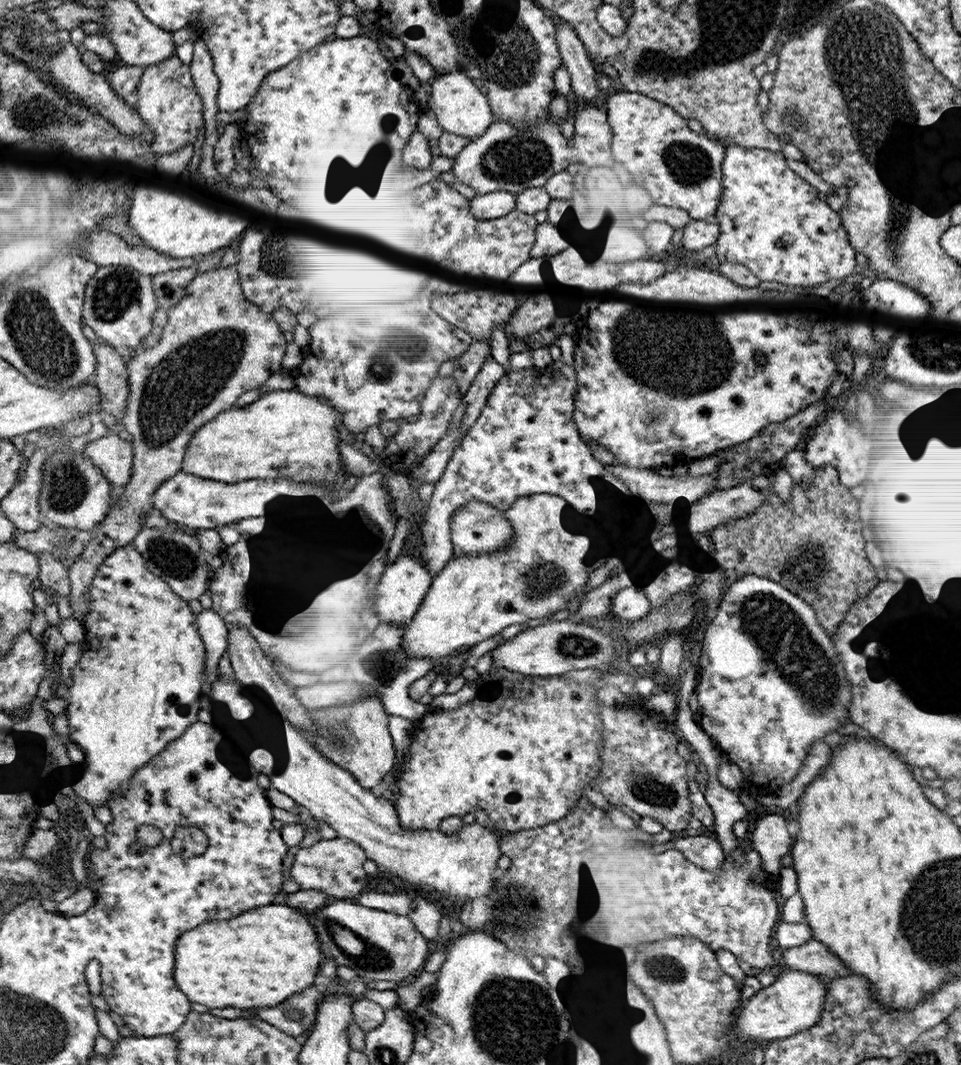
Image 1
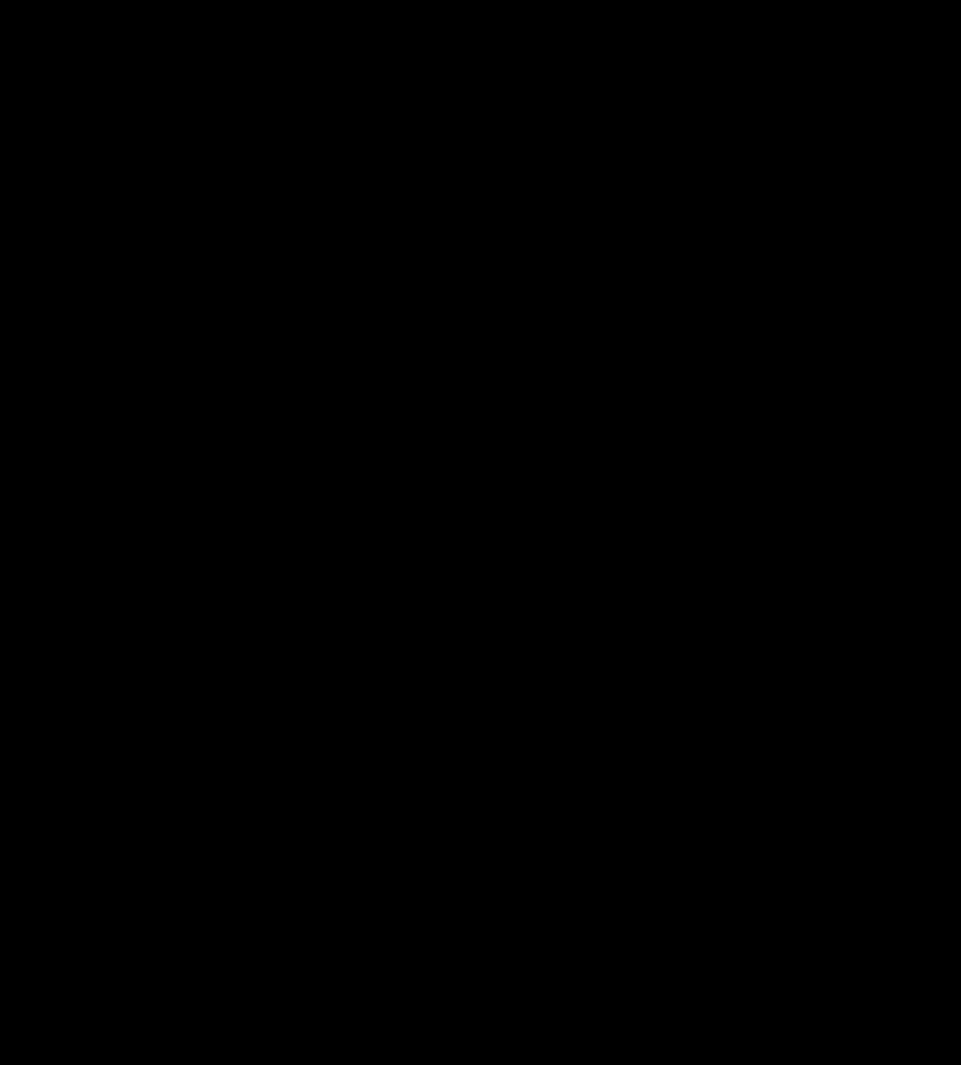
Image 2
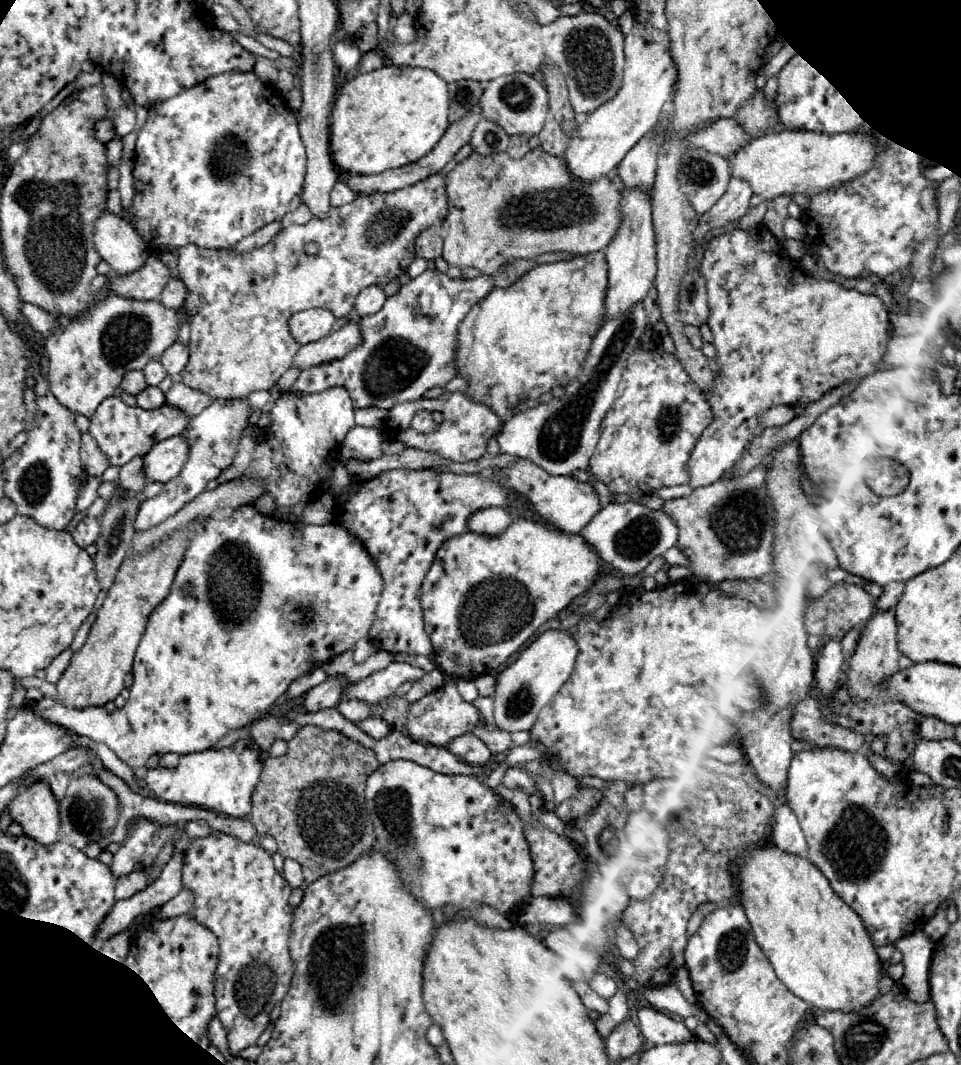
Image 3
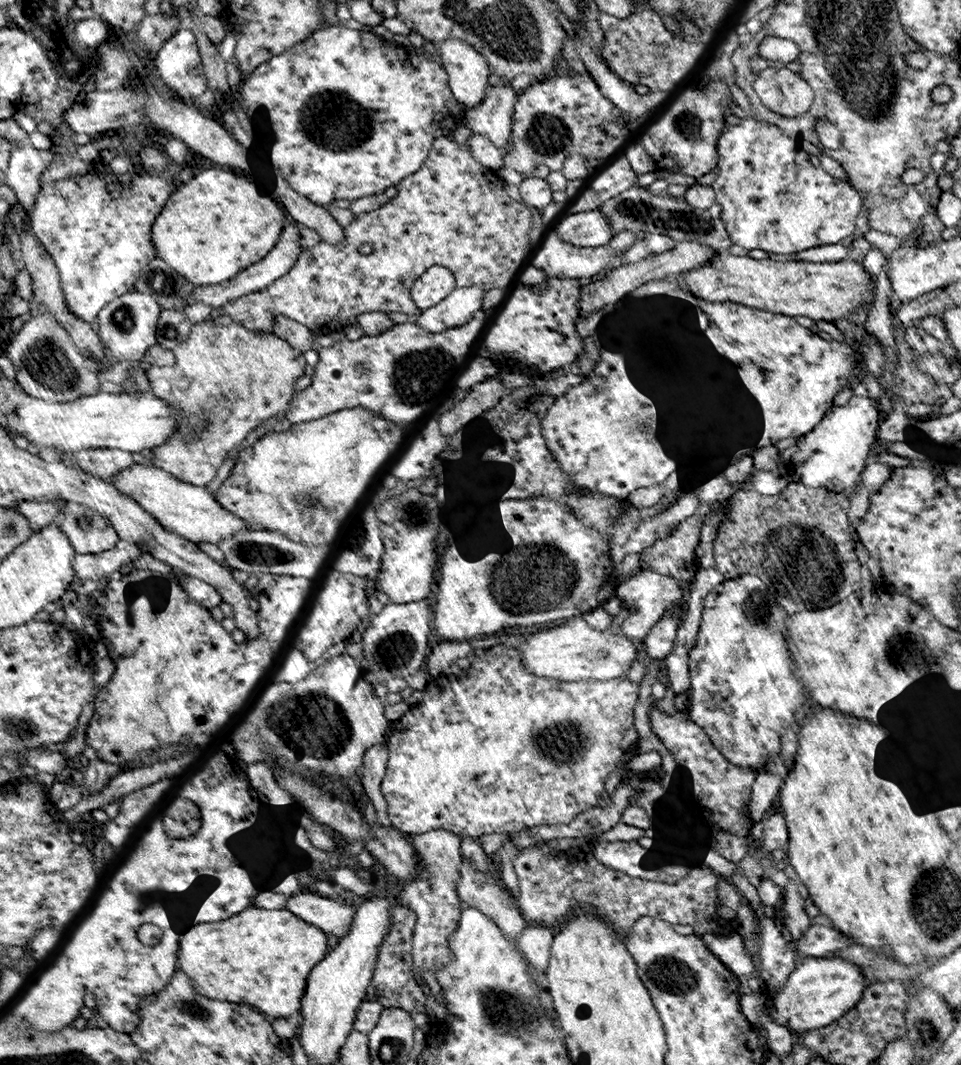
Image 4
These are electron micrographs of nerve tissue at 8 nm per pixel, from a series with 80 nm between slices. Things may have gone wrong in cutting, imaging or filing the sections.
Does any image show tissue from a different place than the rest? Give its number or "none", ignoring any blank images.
none

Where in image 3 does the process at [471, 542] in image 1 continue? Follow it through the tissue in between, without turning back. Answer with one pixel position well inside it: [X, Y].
[492, 521]

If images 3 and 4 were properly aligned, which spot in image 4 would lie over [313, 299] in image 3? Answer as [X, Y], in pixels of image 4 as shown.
[407, 274]

